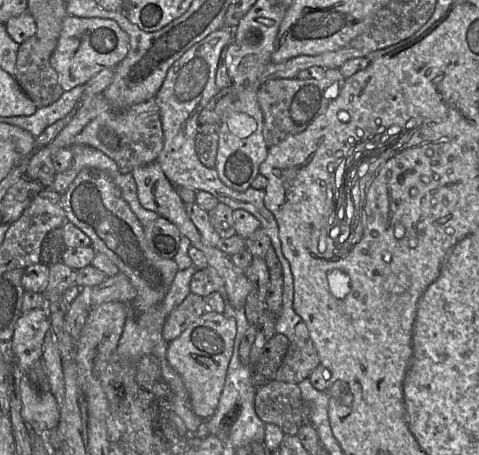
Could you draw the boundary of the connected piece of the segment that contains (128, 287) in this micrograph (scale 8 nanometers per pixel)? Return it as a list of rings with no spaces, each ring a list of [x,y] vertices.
[[[119,272],[113,277],[107,277],[101,284],[92,288],[91,302],[93,306],[107,302],[131,303],[136,296],[136,290],[128,277]]]

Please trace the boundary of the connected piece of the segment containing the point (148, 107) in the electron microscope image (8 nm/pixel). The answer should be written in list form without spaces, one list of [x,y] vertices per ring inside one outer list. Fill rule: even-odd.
[[[103,93],[81,99],[74,117],[57,138],[30,155],[25,178],[39,182],[44,188],[51,188],[57,174],[53,164],[55,153],[74,145],[88,145],[102,151],[116,162],[122,173],[131,173],[135,167],[157,161],[164,146],[164,132],[156,99],[151,98],[123,111],[115,111]]]

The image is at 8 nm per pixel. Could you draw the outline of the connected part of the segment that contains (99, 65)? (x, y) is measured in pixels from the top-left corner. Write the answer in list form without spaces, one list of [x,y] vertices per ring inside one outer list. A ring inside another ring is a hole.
[[[66,15],[50,63],[59,75],[63,90],[69,91],[85,85],[101,70],[115,68],[125,58],[128,49],[129,36],[114,20]]]

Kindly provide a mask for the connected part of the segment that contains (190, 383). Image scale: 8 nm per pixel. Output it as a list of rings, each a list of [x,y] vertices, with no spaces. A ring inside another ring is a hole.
[[[204,312],[178,338],[169,343],[168,362],[182,378],[193,412],[202,419],[210,419],[217,410],[236,333],[234,319],[216,312]]]

